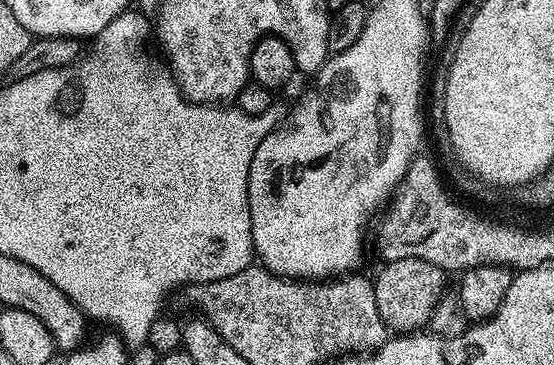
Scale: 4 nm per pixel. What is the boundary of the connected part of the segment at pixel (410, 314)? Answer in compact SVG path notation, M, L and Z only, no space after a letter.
M416 258L387 262L384 267L384 270L373 278L377 312L381 312L381 320L388 331L398 332L400 335L422 331L430 323L433 308L437 308L439 299L444 297L445 272L440 266Z

